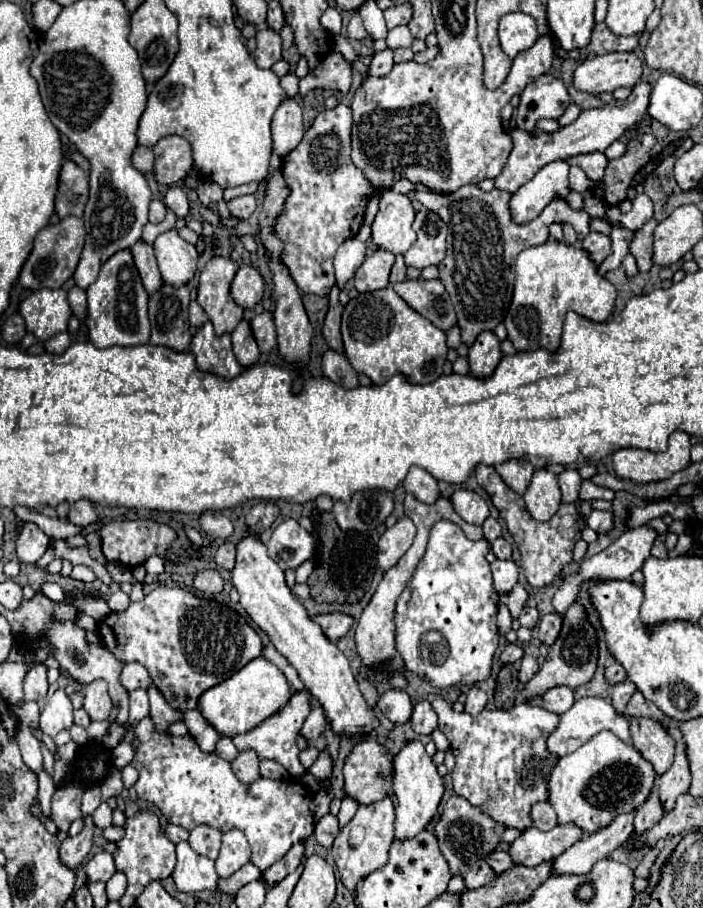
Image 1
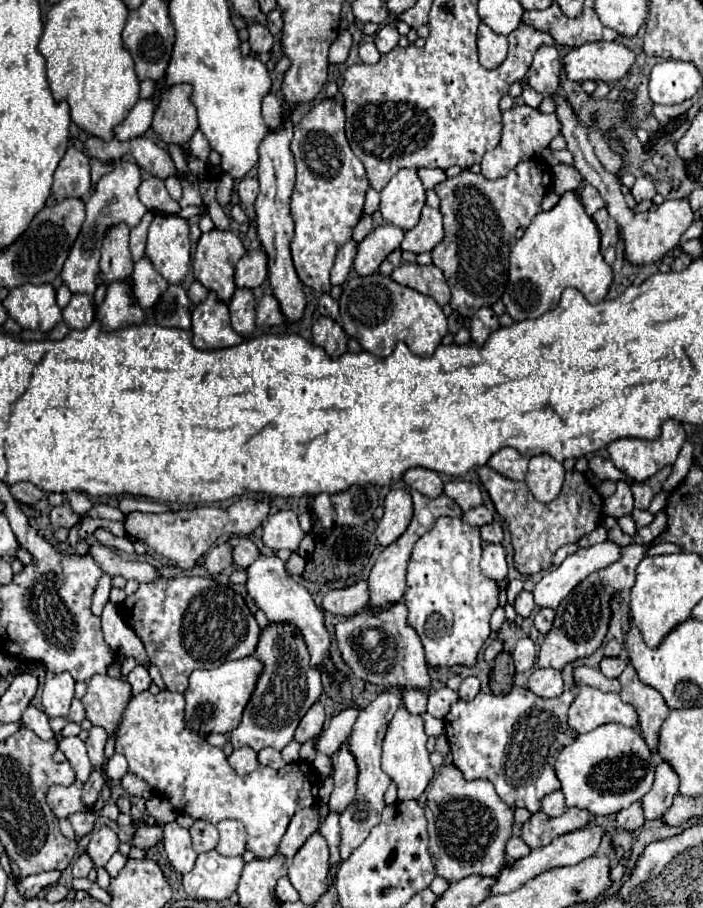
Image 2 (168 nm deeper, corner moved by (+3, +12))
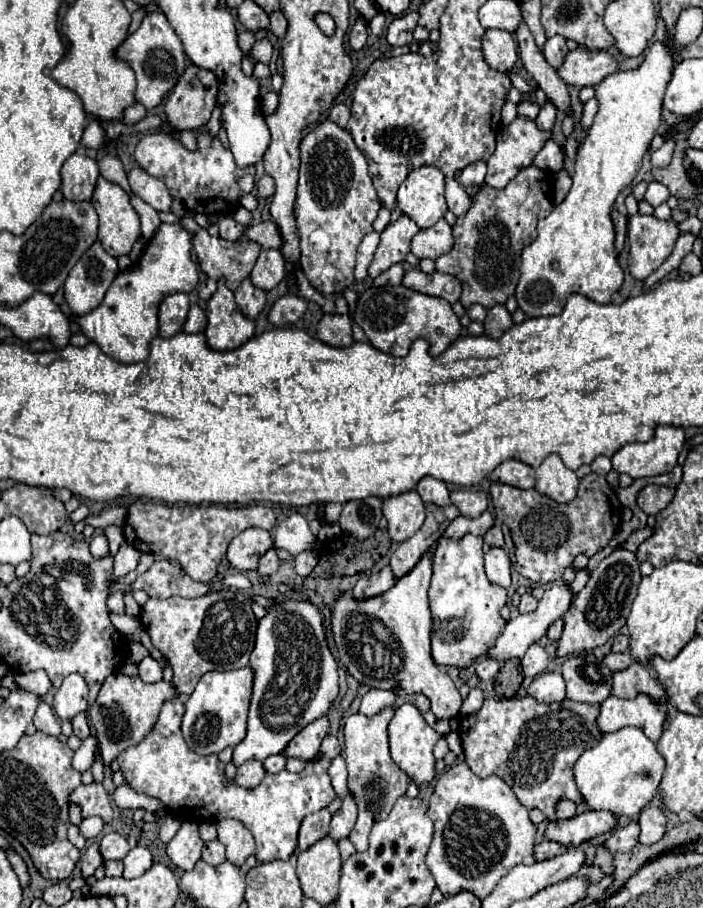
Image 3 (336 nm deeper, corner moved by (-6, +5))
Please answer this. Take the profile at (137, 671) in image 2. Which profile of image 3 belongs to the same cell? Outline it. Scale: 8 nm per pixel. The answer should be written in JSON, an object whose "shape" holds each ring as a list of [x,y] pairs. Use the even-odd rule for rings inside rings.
{"shape":[[[146,657],[138,665],[138,677],[144,683],[158,683],[158,681],[162,681],[162,669],[160,669],[160,665],[152,657]]]}

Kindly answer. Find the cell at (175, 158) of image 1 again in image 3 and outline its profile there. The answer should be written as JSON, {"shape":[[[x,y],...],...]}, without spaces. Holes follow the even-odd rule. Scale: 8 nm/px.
{"shape":[[[190,65],[166,99],[164,111],[172,129],[202,129],[216,107],[216,75]]]}

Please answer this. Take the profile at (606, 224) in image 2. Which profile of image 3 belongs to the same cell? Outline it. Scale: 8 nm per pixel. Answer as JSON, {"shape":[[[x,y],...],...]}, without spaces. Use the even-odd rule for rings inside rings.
{"shape":[[[614,209],[612,221],[614,221],[614,231],[616,231],[616,251],[622,251],[624,241],[626,241],[626,215],[622,215]]]}

